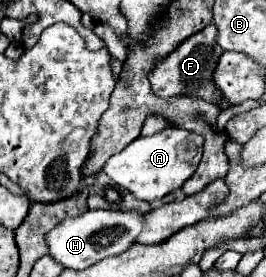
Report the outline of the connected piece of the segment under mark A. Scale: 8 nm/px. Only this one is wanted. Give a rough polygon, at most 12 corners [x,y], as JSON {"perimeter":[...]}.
{"perimeter":[[180,128],[140,136],[104,164],[138,200],[178,190],[202,158]]}

